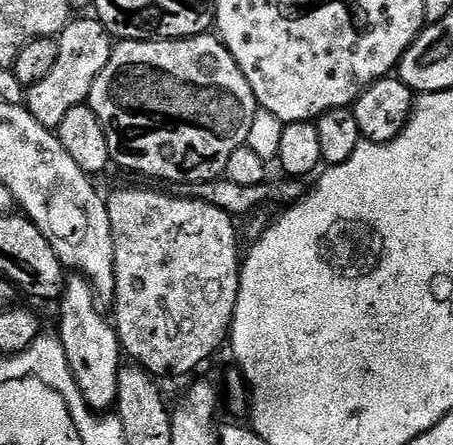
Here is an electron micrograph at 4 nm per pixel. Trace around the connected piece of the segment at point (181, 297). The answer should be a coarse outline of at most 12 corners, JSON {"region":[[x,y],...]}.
{"region":[[164,191],[106,199],[121,348],[149,376],[225,346],[233,216]]}

